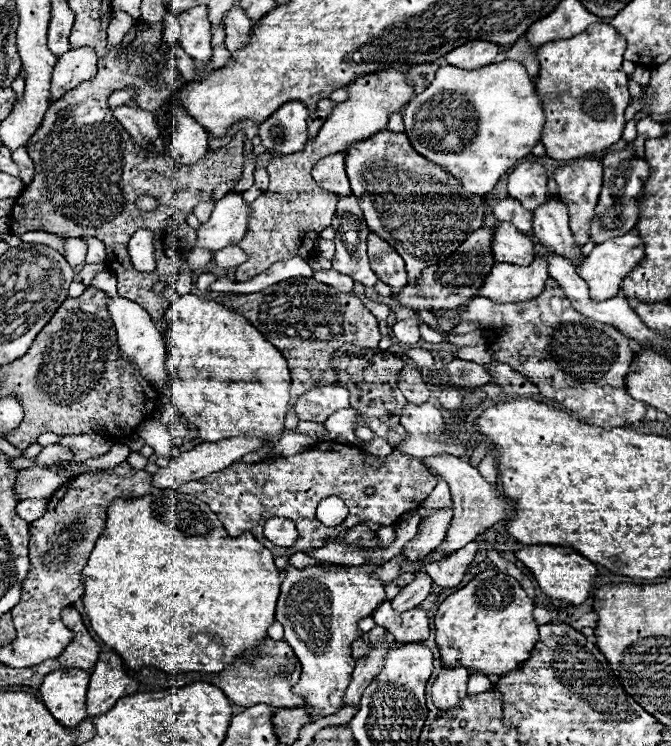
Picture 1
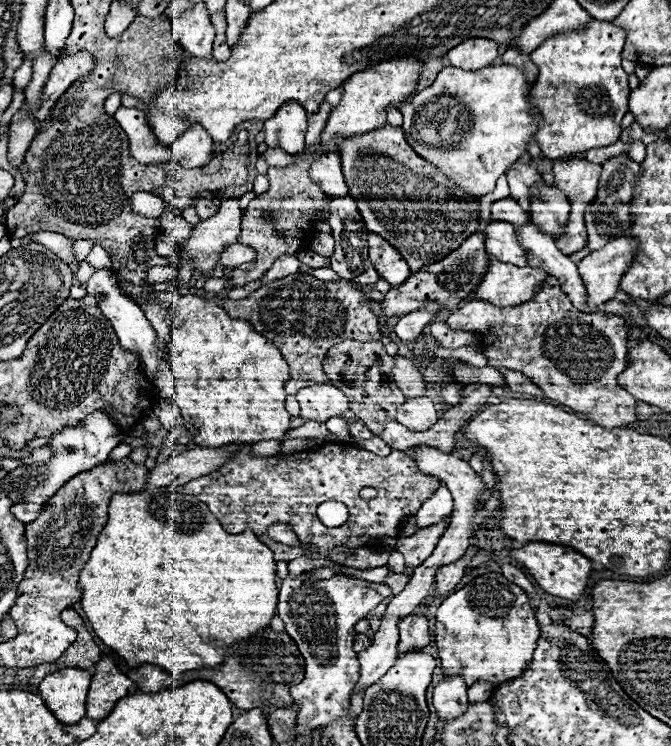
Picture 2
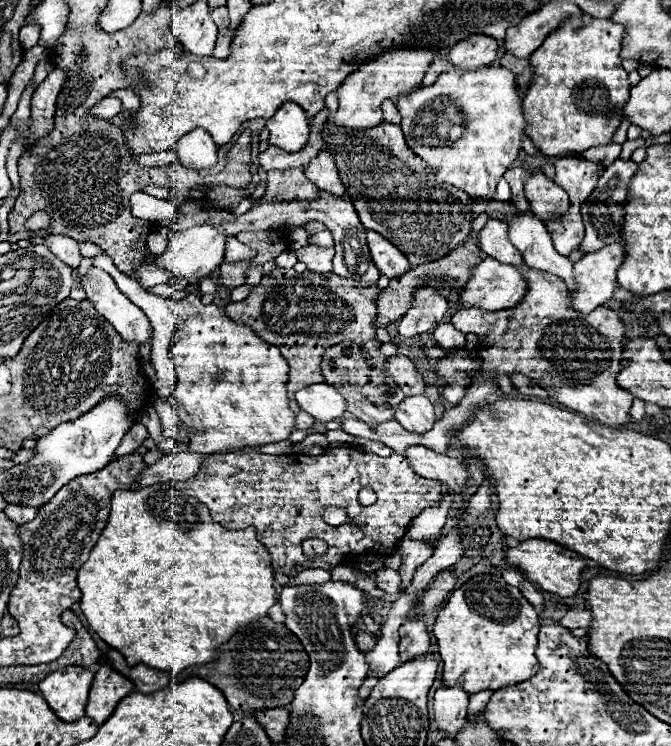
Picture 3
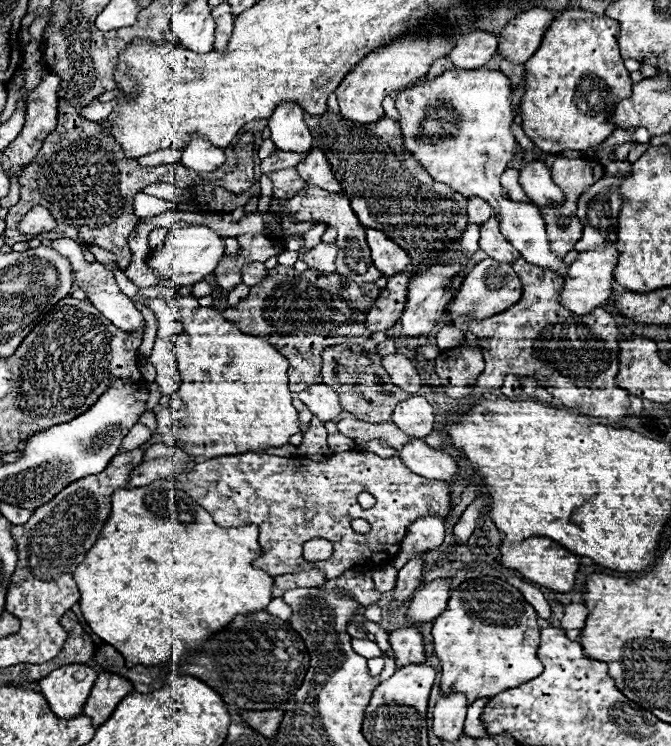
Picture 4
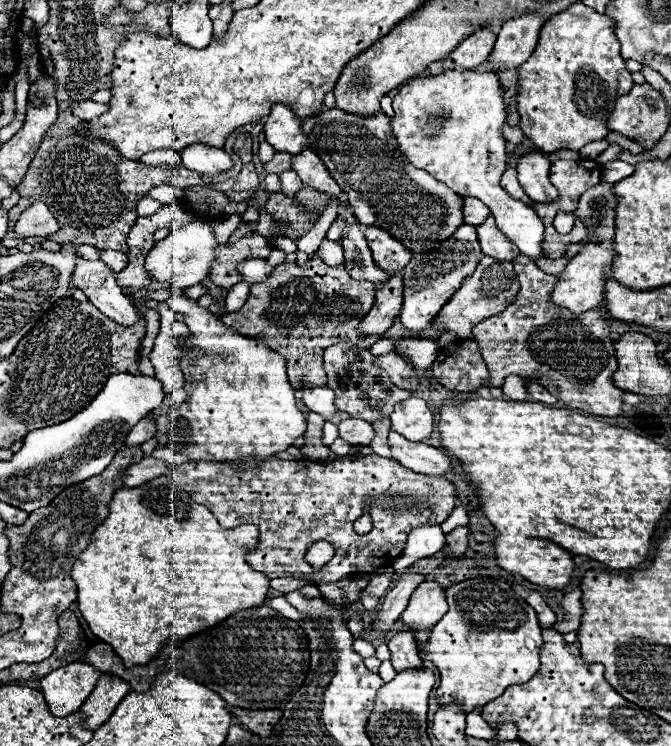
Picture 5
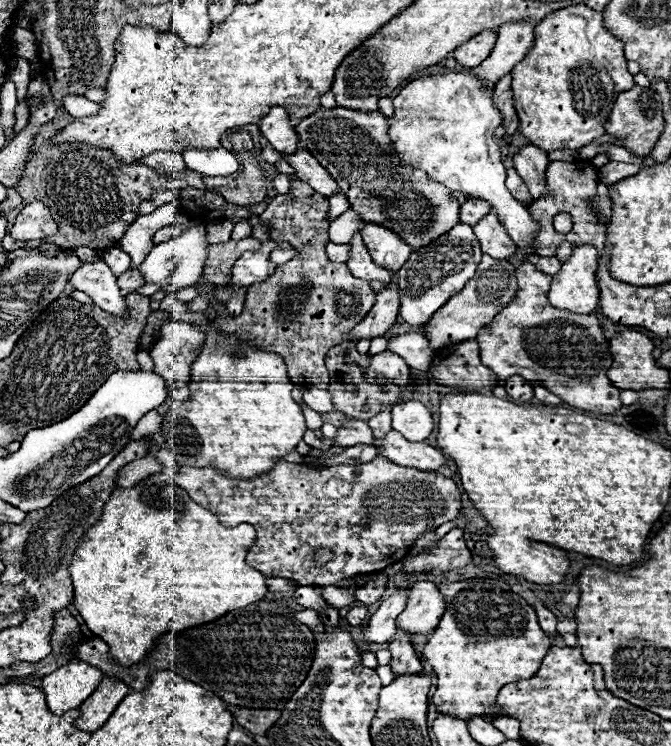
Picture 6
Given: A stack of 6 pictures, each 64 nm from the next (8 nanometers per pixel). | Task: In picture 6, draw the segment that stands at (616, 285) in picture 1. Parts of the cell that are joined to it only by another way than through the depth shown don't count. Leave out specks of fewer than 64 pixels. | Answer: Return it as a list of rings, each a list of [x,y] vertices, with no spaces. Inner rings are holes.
[[[576,246],[572,256],[562,264],[562,270],[554,276],[552,288],[548,292],[548,300],[552,306],[560,310],[572,310],[576,314],[588,314],[598,308],[600,302],[600,292],[596,284],[596,270],[598,270],[598,260],[600,252],[594,246]]]

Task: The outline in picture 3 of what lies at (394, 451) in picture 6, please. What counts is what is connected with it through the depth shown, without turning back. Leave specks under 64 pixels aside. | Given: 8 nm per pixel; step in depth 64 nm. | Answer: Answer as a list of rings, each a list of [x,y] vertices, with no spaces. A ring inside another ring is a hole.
[[[412,446],[404,452],[416,474],[448,484],[454,494],[464,494],[470,484],[470,472],[462,462],[446,454],[438,454],[426,446]]]

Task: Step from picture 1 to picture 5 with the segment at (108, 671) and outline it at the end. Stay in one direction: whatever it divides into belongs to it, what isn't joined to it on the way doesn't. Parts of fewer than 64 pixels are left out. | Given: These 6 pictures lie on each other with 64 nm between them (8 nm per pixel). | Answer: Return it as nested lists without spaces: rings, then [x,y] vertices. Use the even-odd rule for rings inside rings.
[[[102,674],[100,680],[96,682],[96,688],[80,708],[86,714],[84,726],[88,730],[96,730],[98,726],[102,726],[112,716],[120,700],[130,692],[132,688],[128,686],[128,682],[120,680],[118,676]]]

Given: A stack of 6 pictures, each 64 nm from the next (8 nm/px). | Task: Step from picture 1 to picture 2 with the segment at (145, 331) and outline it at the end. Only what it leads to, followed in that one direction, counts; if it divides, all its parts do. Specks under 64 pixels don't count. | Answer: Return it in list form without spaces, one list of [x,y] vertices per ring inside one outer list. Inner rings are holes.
[[[96,270],[94,276],[86,282],[86,290],[88,294],[102,294],[102,300],[100,300],[100,310],[104,312],[104,316],[112,322],[114,326],[114,332],[120,340],[120,346],[128,352],[136,352],[142,366],[144,366],[144,372],[148,374],[150,380],[156,380],[158,378],[158,372],[160,372],[160,354],[158,354],[158,348],[156,348],[156,332],[152,328],[152,324],[148,322],[148,318],[144,316],[142,308],[130,300],[128,296],[120,294],[118,290],[118,280],[116,276],[110,272],[110,270]]]

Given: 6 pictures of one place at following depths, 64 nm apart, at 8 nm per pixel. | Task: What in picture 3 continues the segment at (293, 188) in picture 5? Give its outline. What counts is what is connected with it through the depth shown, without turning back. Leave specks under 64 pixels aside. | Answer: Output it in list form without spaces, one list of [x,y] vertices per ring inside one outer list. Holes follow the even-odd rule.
[[[298,166],[288,170],[268,170],[266,192],[254,206],[314,198],[318,198],[318,188],[310,180],[306,180],[304,166]]]

